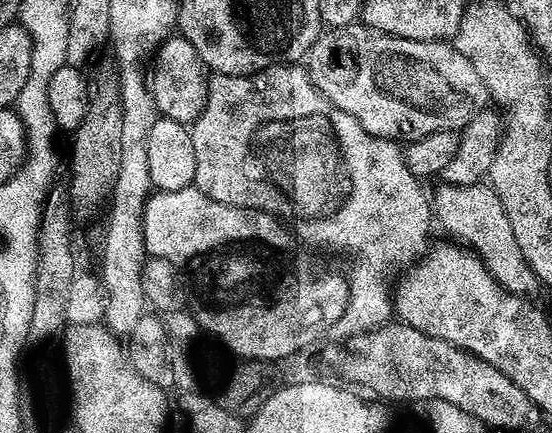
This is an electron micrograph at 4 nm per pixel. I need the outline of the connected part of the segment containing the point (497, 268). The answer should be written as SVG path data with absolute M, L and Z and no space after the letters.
M488 184L475 186L441 185L437 196L433 198L433 208L445 229L459 237L485 263L494 279L505 290L518 296L525 296L529 285L534 285L533 270L527 264L523 252L519 252L519 244L515 240L515 232L511 228L511 220L507 220L507 212L503 212L503 204L499 196Z

